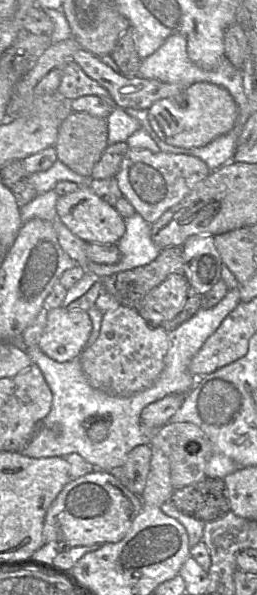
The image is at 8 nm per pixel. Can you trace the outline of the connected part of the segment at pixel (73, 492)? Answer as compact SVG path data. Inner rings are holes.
M95 470L65 485L47 510L43 533L47 543L58 544L61 549L118 543L127 535L142 509L143 502L139 495L129 491L110 472Z

